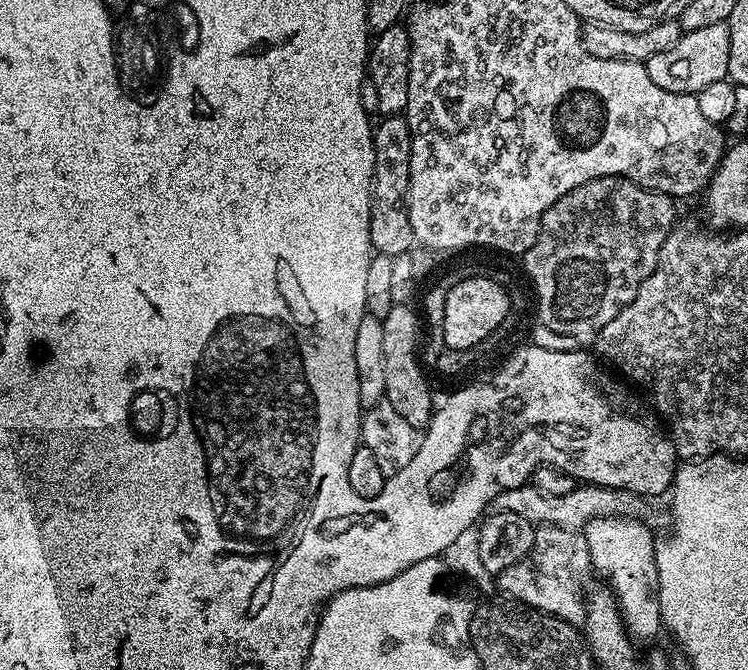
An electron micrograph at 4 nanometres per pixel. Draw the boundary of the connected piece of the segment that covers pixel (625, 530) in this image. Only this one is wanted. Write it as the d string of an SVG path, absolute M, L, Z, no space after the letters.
M626 516L596 517L582 529L586 546L590 546L592 571L608 580L607 587L620 605L625 628L633 641L652 639L662 628L663 612L660 606L657 541L639 519Z

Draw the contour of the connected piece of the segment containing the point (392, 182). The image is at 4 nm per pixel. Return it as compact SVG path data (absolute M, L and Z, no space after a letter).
M407 115L386 116L375 125L374 174L372 175L372 209L370 210L370 242L373 253L381 256L403 256L411 253L416 235L408 217L410 186L410 126Z

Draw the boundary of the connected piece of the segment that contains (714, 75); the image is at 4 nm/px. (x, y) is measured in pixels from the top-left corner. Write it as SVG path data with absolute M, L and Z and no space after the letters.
M727 23L684 32L678 38L678 42L670 46L670 50L662 50L662 54L654 54L654 58L646 62L654 86L662 86L662 90L687 96L695 96L697 92L706 90L706 86L713 82L728 79L729 66L730 30Z

